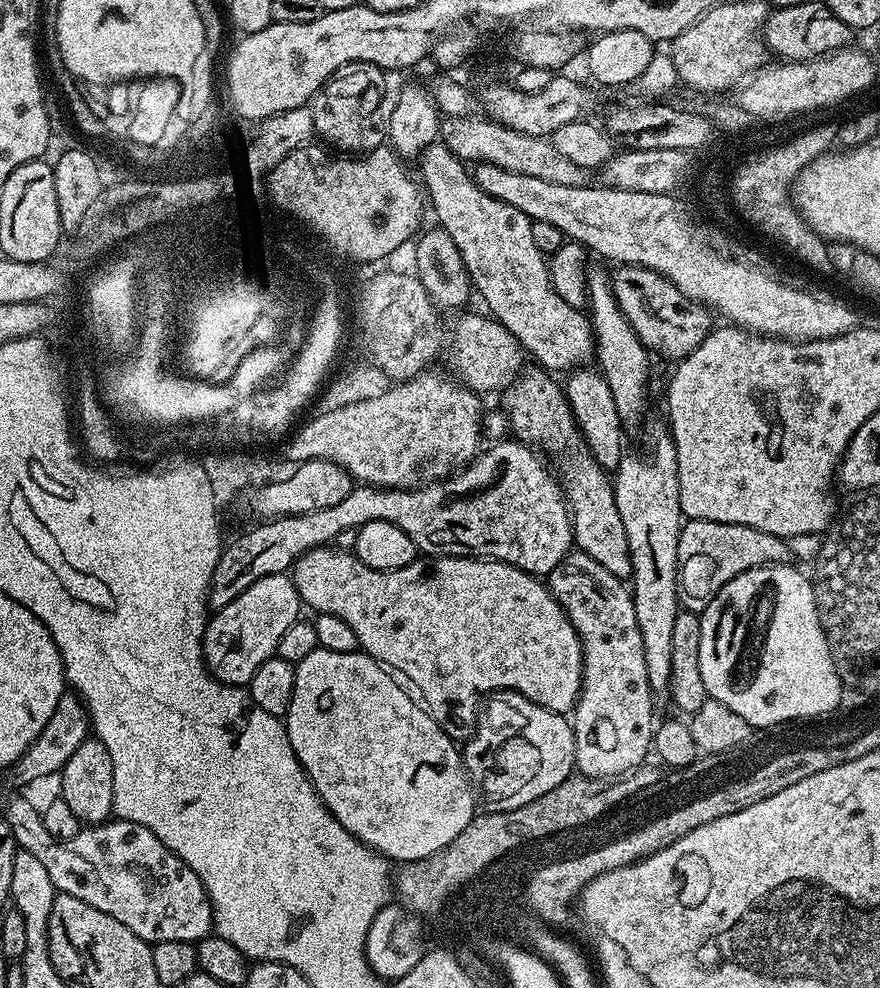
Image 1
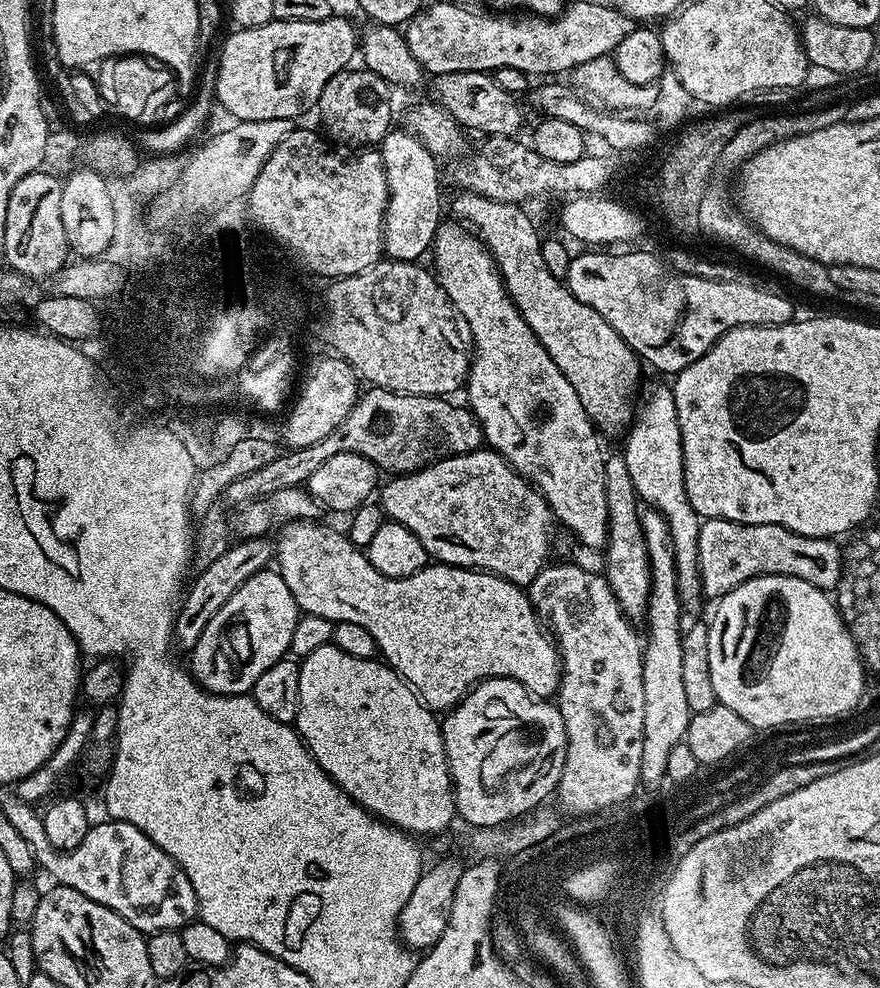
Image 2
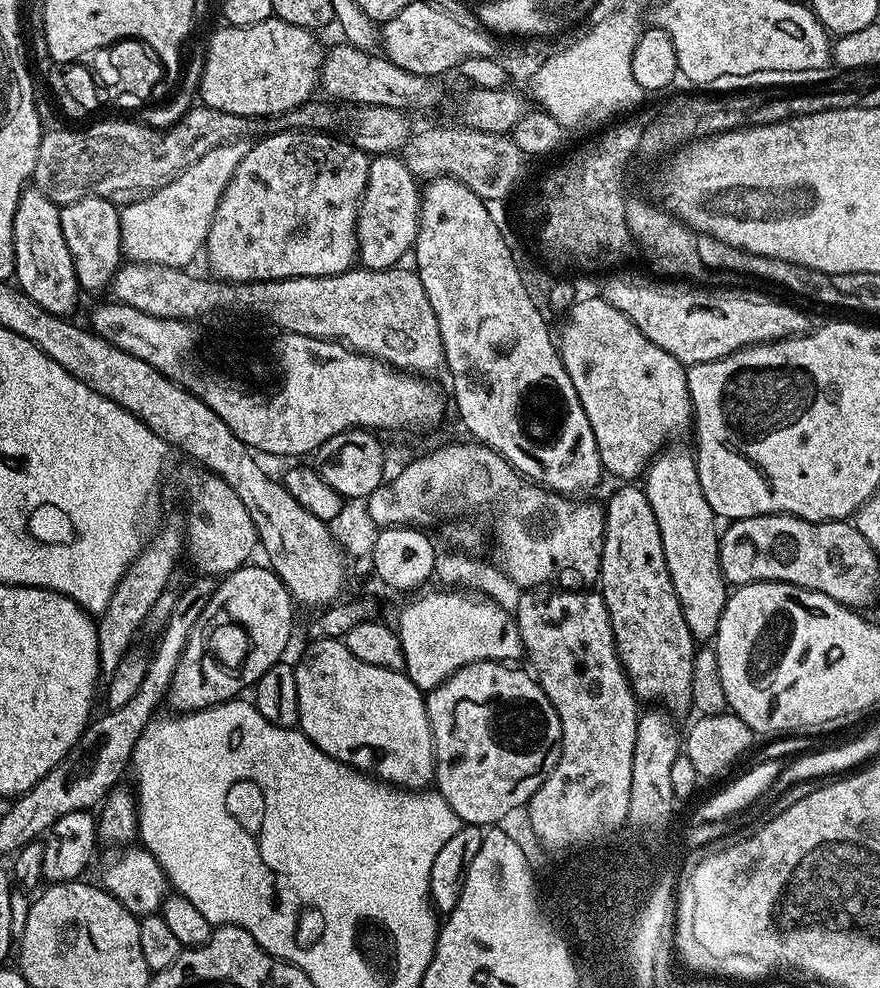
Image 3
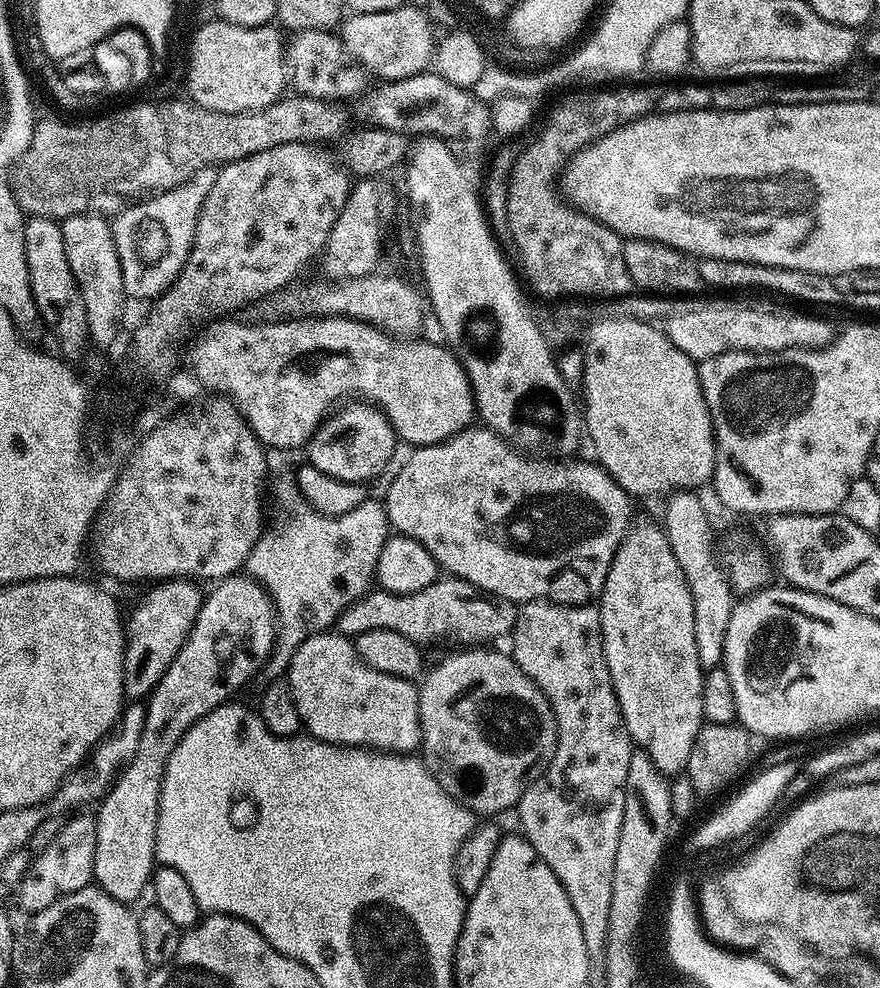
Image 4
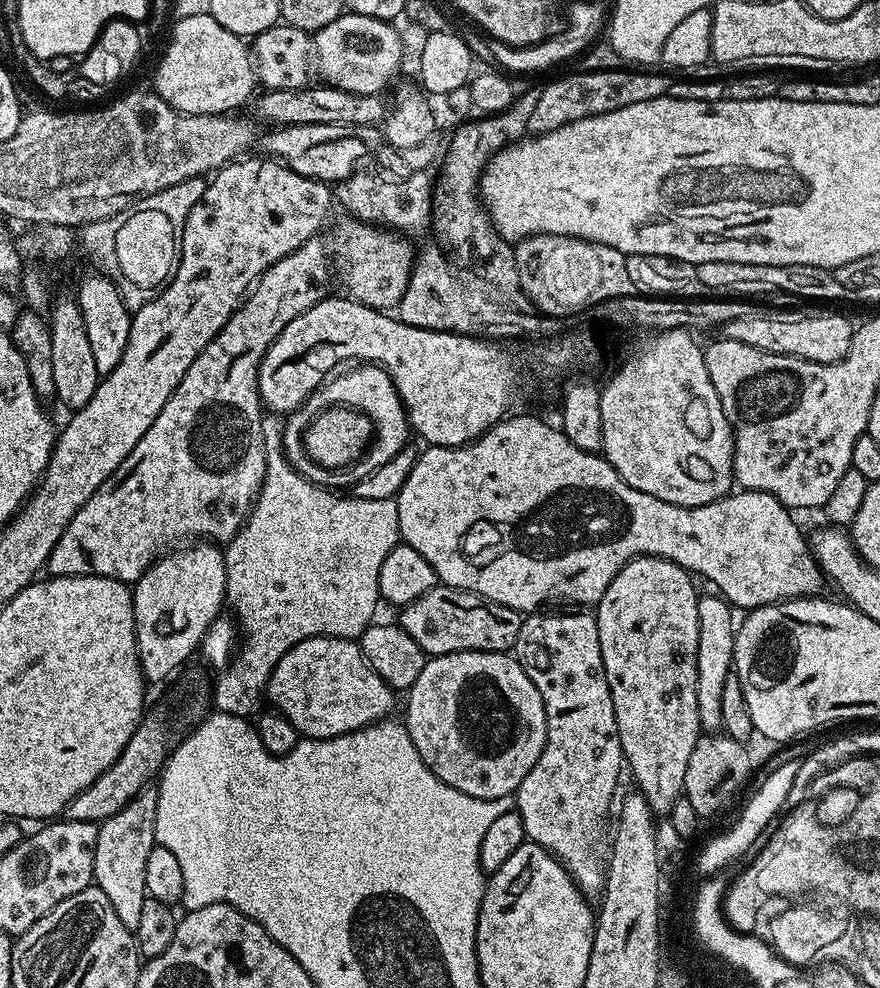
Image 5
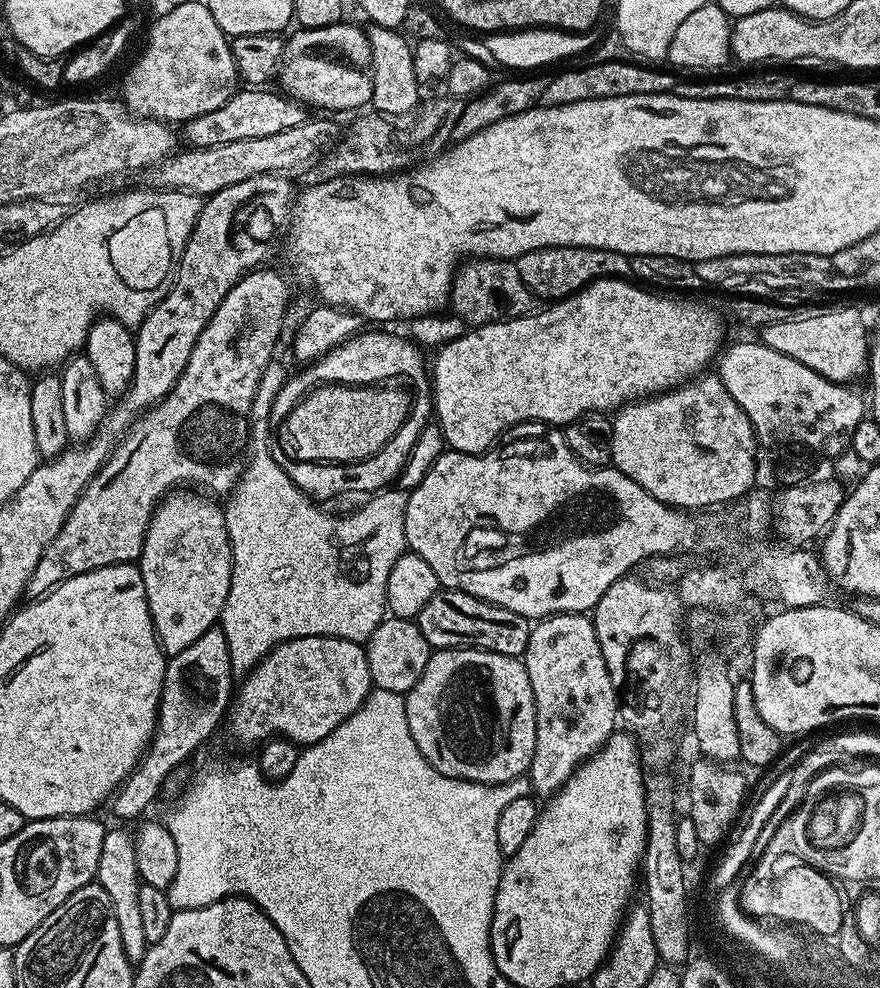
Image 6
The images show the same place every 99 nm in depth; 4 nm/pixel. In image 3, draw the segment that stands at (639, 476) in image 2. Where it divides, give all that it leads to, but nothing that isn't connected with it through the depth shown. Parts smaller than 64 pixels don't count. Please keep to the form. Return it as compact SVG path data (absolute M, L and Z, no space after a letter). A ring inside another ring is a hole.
M665 446L657 452L642 477L642 487L650 502L650 510L654 510L654 522L658 522L658 530L662 534L662 554L666 554L666 566L670 570L674 594L682 606L682 618L686 618L686 626L693 640L708 642L715 637L722 610L730 595L730 585L720 569L720 532L716 528L718 517L710 502L706 502L706 494L702 494L695 455L689 449L687 452L684 448L672 447L676 446Z

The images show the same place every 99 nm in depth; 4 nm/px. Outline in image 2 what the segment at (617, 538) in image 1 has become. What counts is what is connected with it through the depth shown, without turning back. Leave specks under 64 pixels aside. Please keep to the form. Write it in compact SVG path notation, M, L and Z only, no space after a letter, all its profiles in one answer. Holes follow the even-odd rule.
M441 223L439 230L436 232L436 239L432 242L430 256L436 259L434 275L440 281L446 298L450 298L450 302L455 306L456 314L460 317L463 327L470 337L470 363L466 381L466 393L468 392L467 407L471 409L473 415L476 416L478 422L481 424L487 447L504 457L533 488L538 489L543 494L548 505L552 507L553 517L559 523L561 520L586 547L603 549L608 543L608 503L606 502L606 474L604 473L606 451L604 452L603 446L600 445L600 439L602 439L601 433L598 431L596 425L592 423L592 419L586 414L586 410L582 406L578 394L574 394L574 386L570 386L570 382L566 382L566 374L562 374L562 370L558 370L558 366L554 366L554 358L550 358L550 354L546 354L546 346L542 346L542 342L538 342L534 330L530 330L526 318L522 318L518 306L514 306L514 302L504 285L504 279L500 277L500 271L496 268L494 258L488 253L488 247L480 241L479 236L469 231L463 223L451 223Z

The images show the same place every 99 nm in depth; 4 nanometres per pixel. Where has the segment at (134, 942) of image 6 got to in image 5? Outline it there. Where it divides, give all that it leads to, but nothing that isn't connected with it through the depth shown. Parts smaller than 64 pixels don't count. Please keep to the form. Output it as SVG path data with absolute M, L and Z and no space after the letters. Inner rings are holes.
M155 787L144 788L118 814L99 821L98 842L94 846L94 870L92 879L95 887L110 898L114 914L122 918L122 926L135 929L142 919L142 906L149 899L146 890L146 857L156 842L156 811L158 791Z

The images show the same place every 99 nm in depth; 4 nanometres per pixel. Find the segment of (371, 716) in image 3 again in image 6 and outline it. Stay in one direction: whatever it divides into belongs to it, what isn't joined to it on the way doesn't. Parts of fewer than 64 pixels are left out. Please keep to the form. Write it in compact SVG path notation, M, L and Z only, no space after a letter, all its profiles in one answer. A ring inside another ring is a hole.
M333 636L287 640L274 651L267 652L255 668L239 681L227 710L226 727L240 744L259 746L269 738L283 738L301 746L311 746L326 738L326 734L330 734L342 721L350 718L350 714L362 707L373 687L366 654L357 641Z

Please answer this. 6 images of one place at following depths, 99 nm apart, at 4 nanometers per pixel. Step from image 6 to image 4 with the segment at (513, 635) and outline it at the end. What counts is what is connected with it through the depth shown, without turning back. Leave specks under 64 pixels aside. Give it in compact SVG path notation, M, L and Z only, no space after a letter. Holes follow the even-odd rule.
M438 578L430 586L414 594L394 594L383 590L369 590L337 618L334 625L339 635L355 638L366 630L394 630L402 638L427 646L439 636L457 636L468 646L484 646L488 640L500 640L509 635L516 625L518 608L511 600L489 596L473 584L455 578Z

